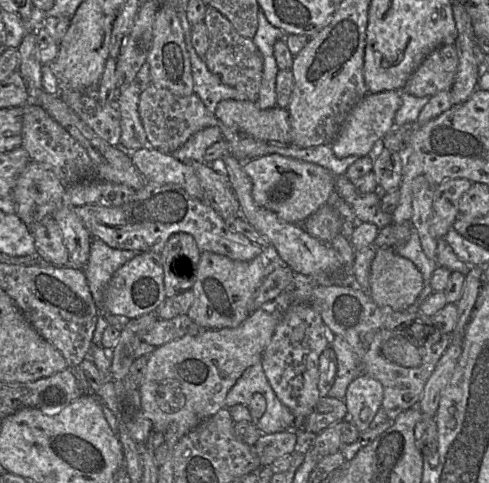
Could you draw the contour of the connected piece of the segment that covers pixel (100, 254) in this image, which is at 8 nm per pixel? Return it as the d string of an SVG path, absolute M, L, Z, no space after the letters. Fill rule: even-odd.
M92 239L86 266L82 269L92 294L92 298L108 324L121 331L129 318L113 315L103 309L105 287L117 269L136 256L133 250L119 250L105 244L100 239Z

